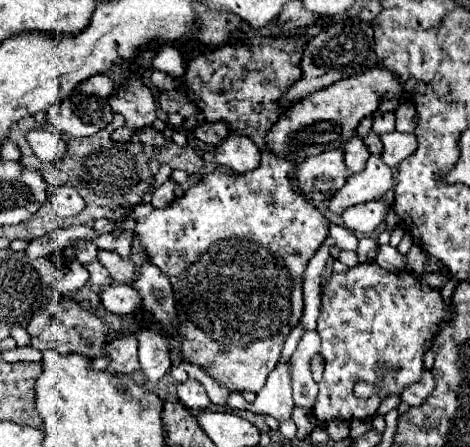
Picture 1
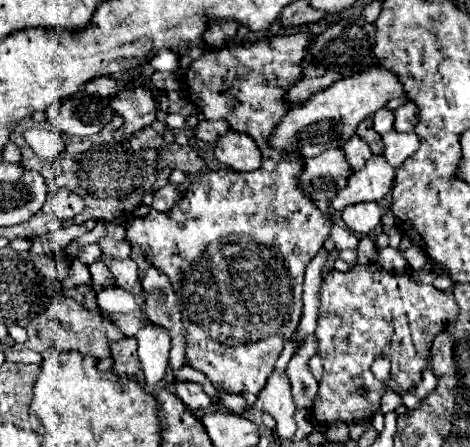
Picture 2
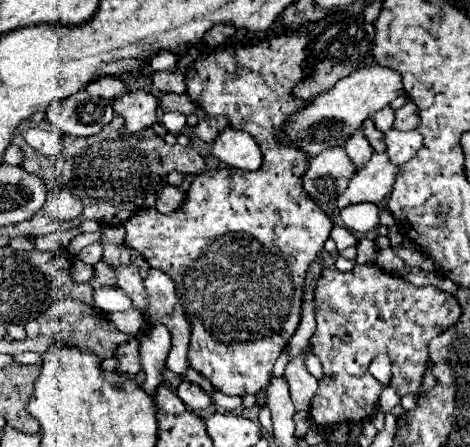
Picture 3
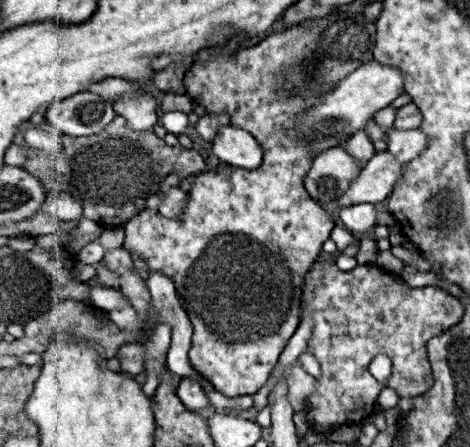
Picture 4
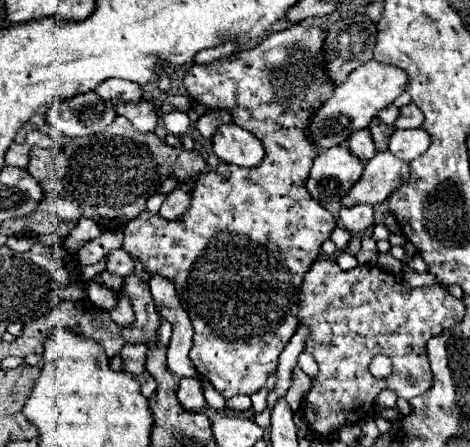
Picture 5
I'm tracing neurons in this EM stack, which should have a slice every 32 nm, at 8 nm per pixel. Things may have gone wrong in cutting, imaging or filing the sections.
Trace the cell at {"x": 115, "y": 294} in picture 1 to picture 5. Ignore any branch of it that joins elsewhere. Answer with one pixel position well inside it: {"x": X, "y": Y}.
{"x": 106, "y": 300}

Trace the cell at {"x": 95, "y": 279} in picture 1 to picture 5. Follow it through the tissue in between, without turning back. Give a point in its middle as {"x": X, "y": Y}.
{"x": 112, "y": 281}

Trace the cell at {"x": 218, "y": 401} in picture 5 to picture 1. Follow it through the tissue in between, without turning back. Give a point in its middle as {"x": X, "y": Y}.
{"x": 277, "y": 399}

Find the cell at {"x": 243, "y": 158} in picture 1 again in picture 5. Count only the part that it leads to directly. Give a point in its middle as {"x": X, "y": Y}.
{"x": 231, "y": 144}

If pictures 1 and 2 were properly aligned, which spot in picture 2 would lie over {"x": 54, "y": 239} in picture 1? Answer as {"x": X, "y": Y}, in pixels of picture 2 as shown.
{"x": 54, "y": 239}

